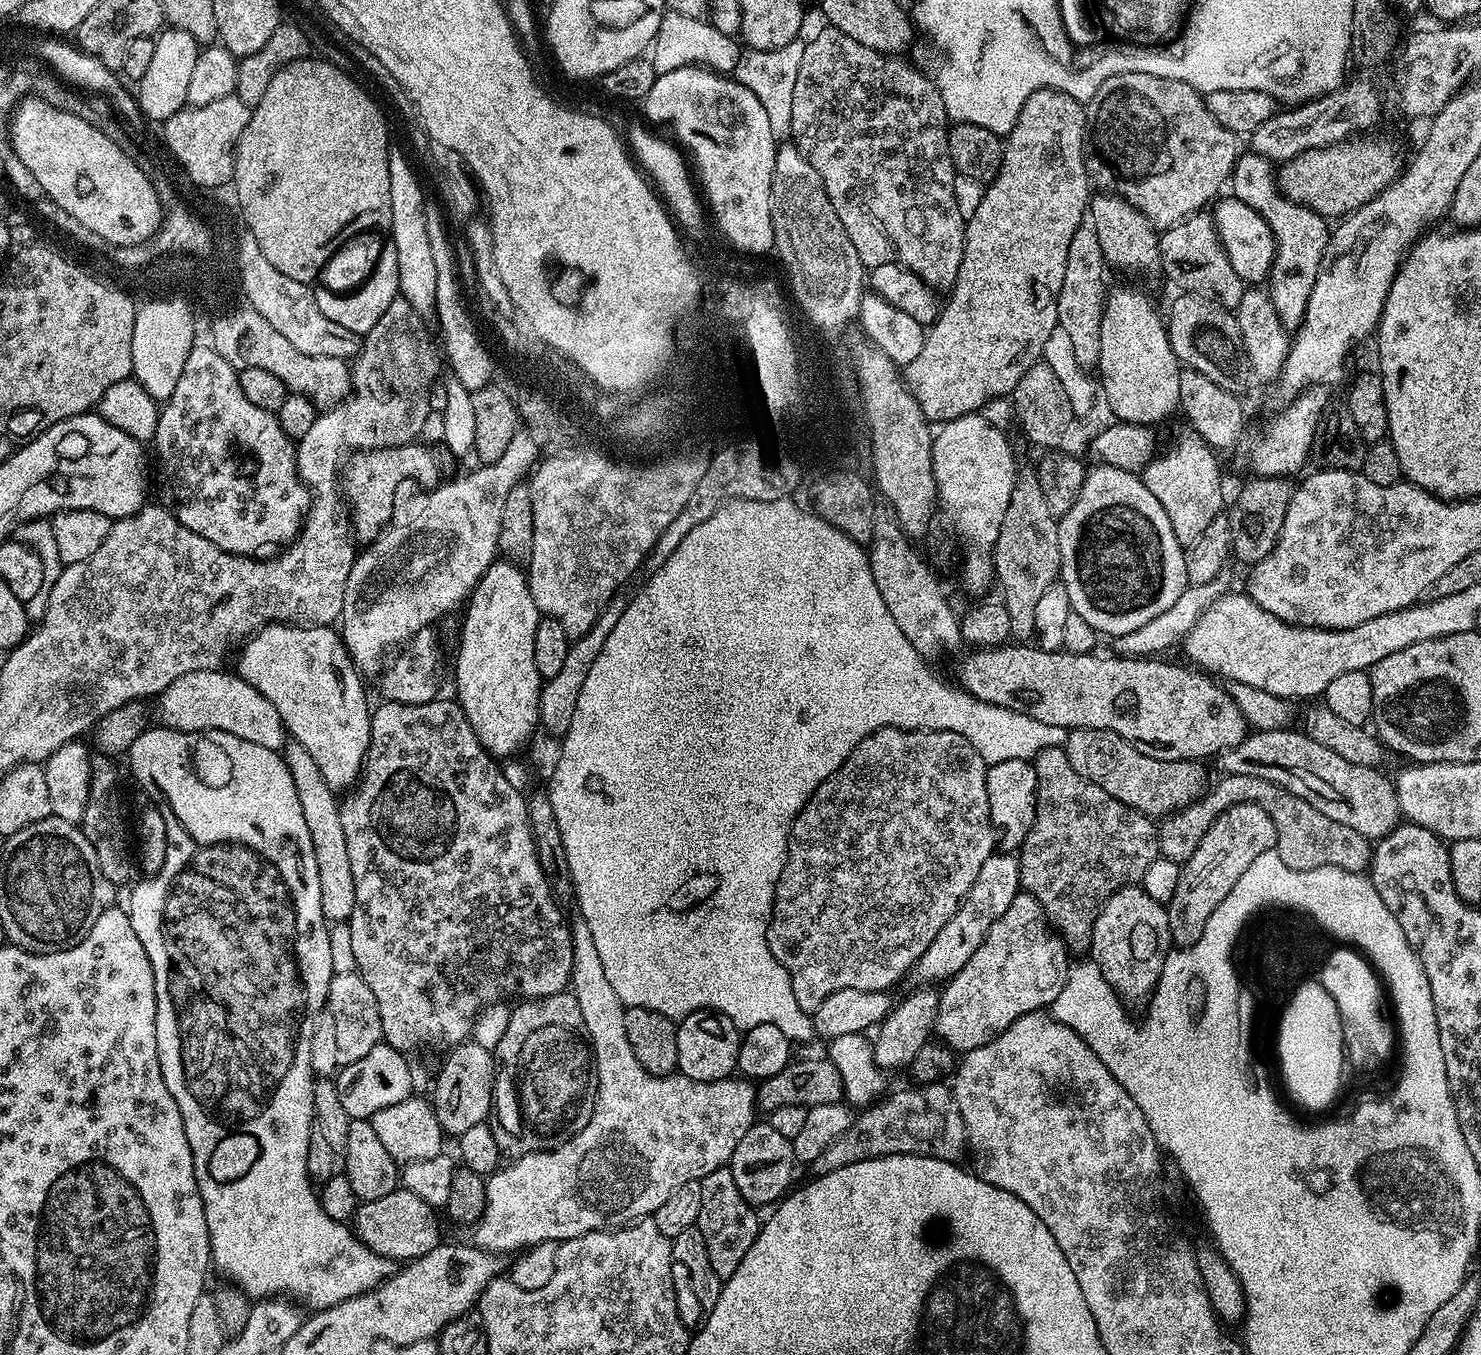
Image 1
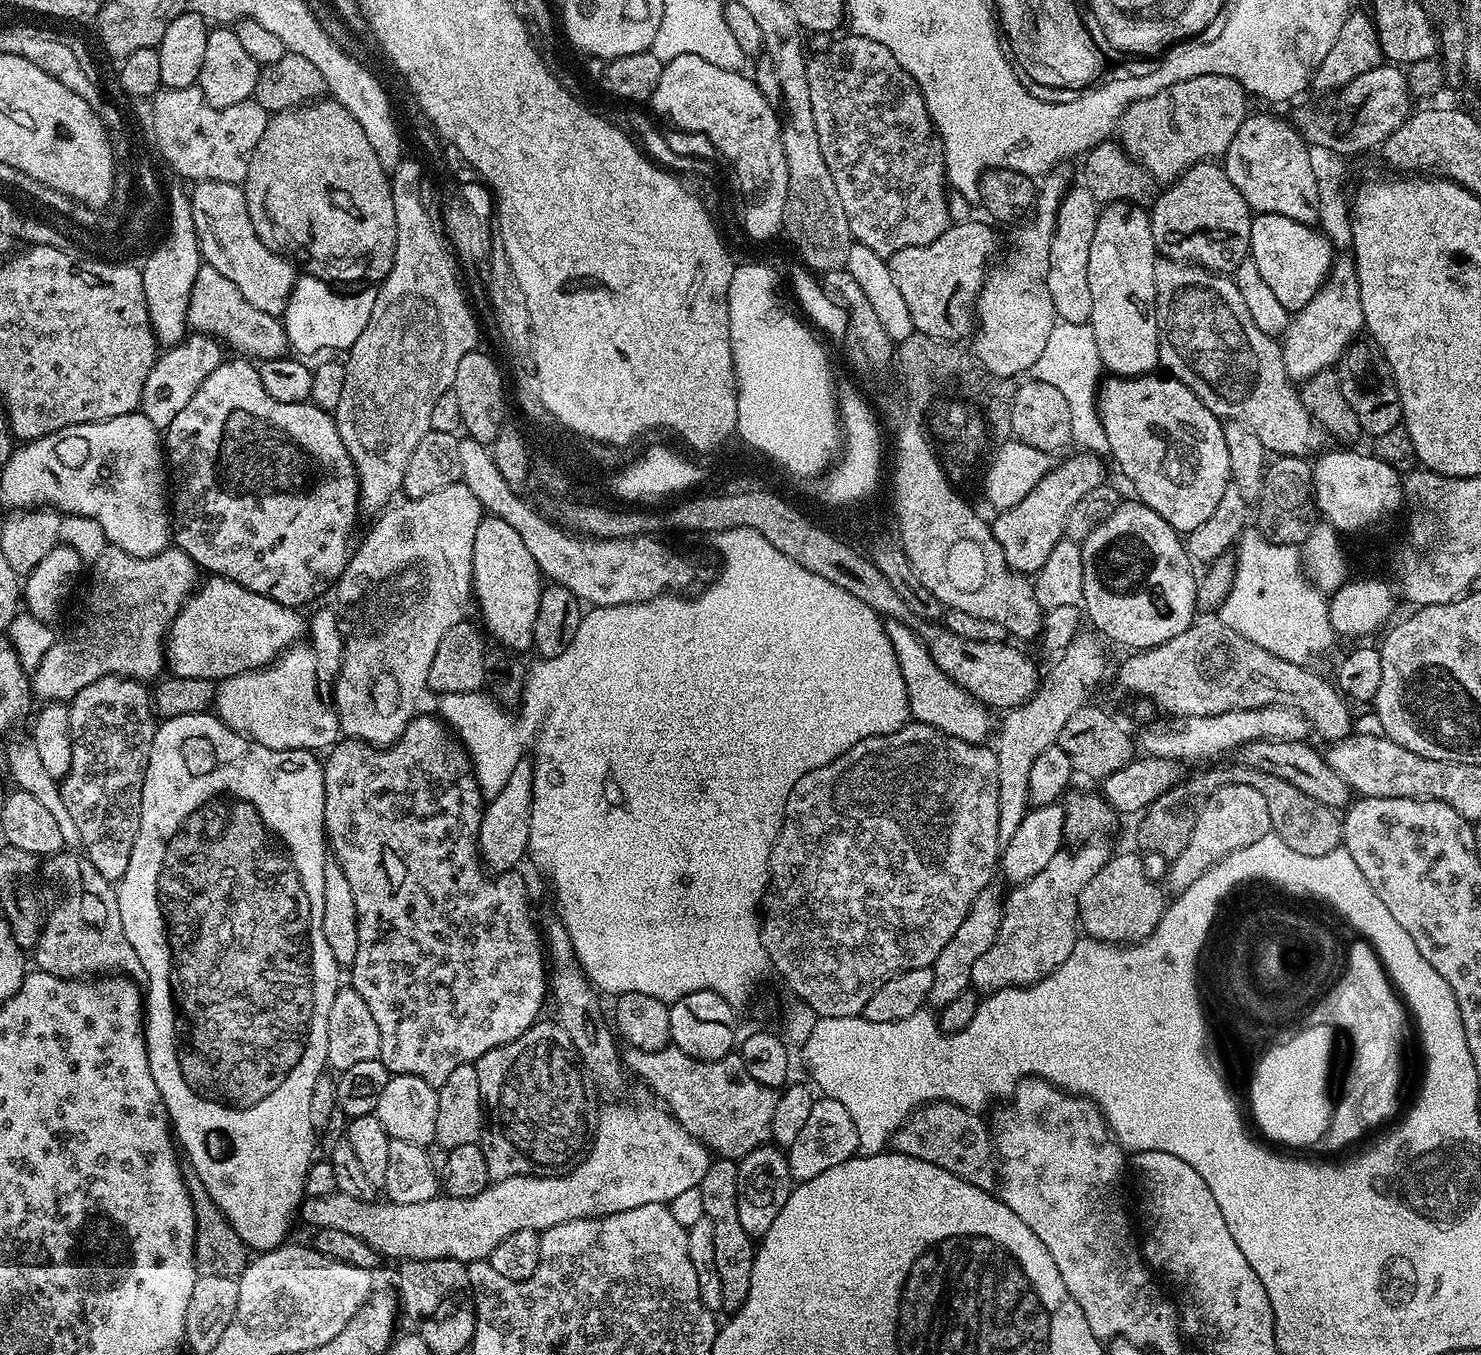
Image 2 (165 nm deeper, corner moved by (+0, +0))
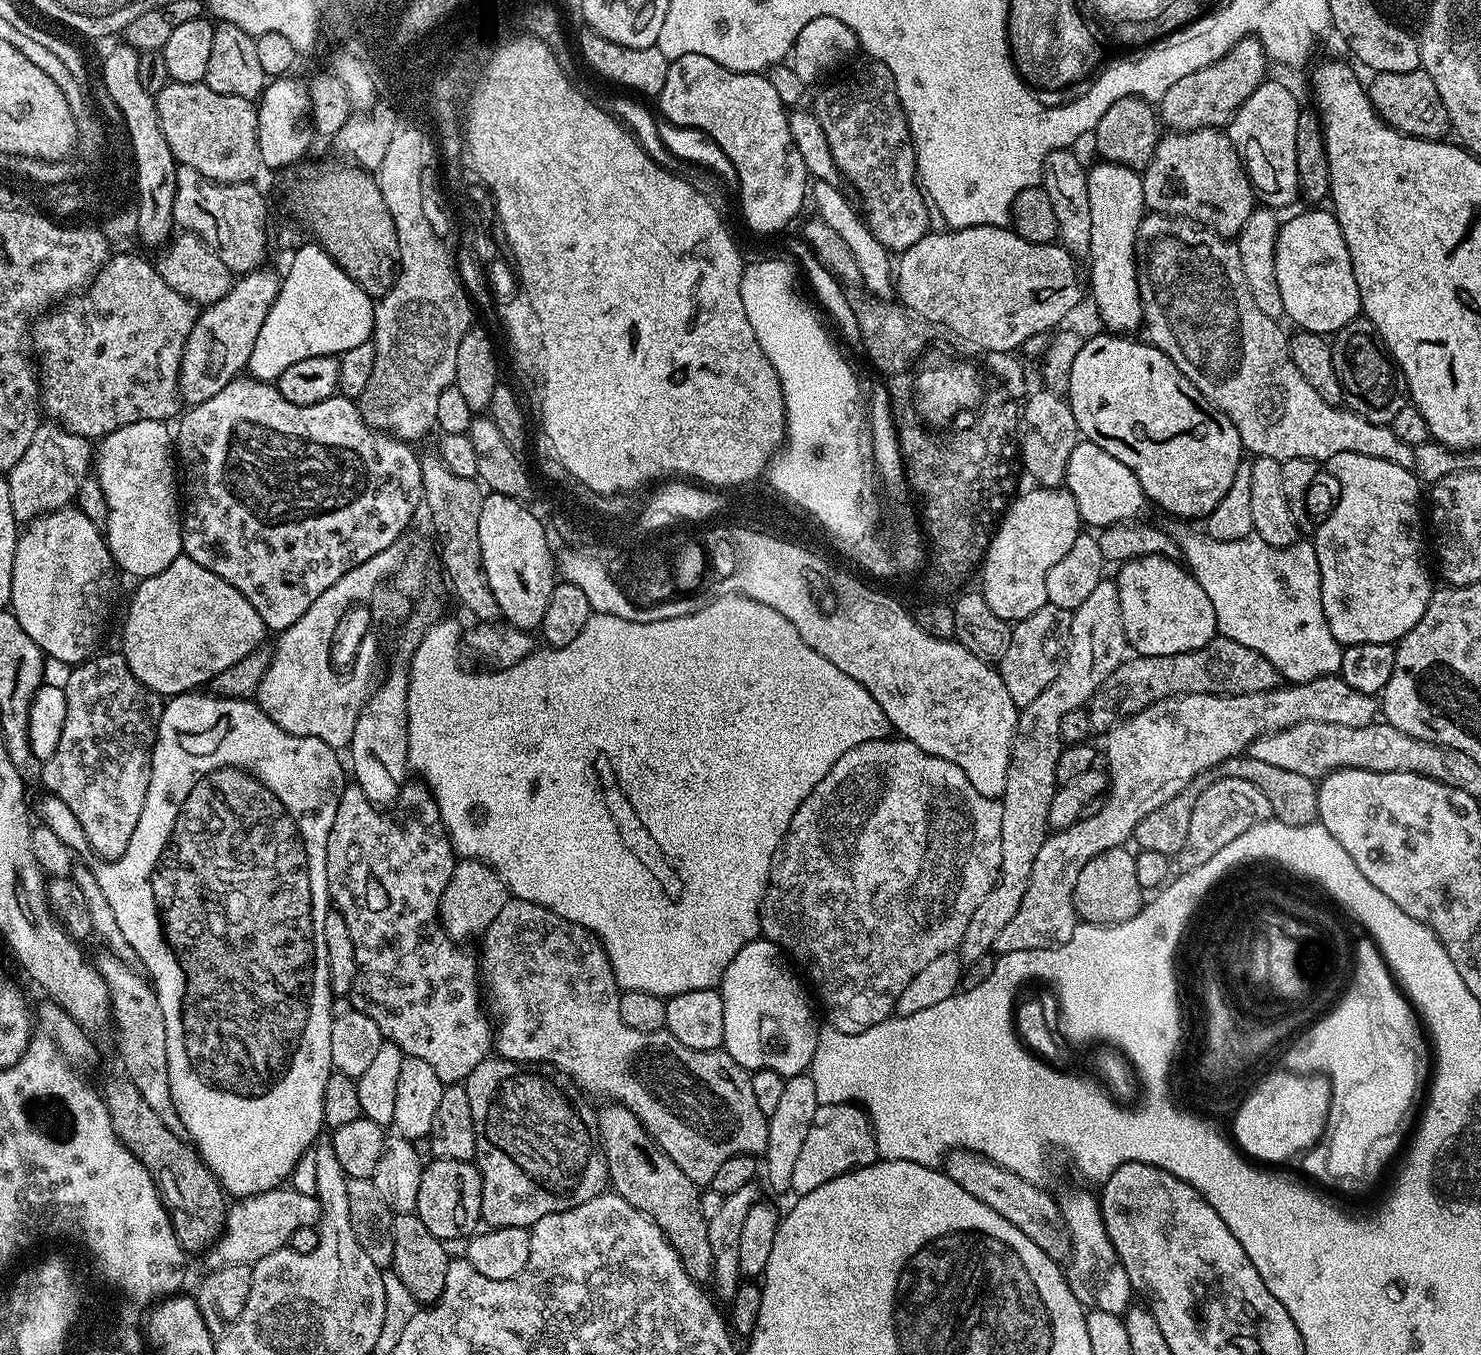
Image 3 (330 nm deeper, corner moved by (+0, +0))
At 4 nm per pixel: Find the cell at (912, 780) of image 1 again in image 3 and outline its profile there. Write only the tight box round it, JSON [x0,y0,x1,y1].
[760,738,1002,1034]

